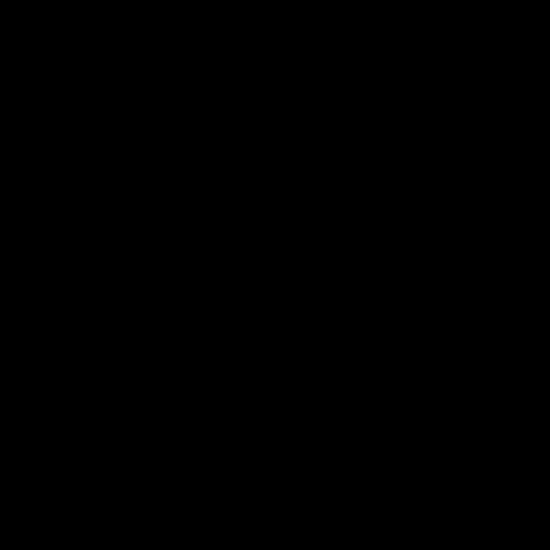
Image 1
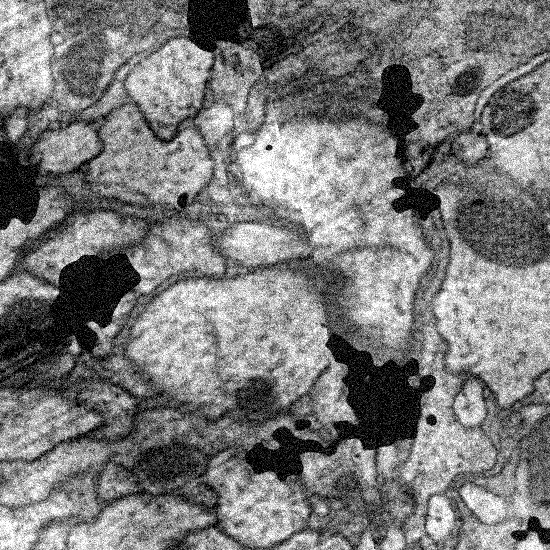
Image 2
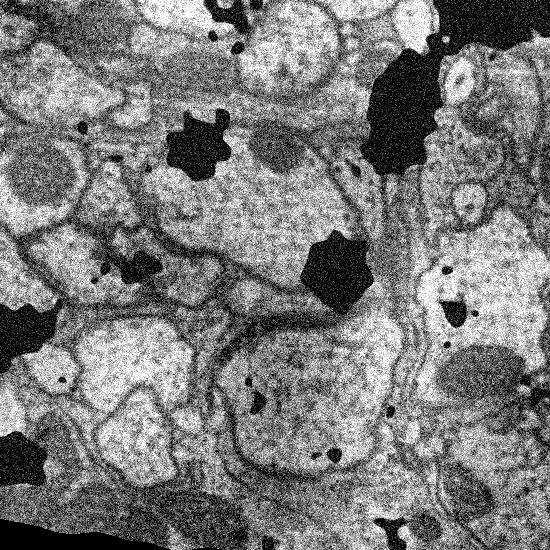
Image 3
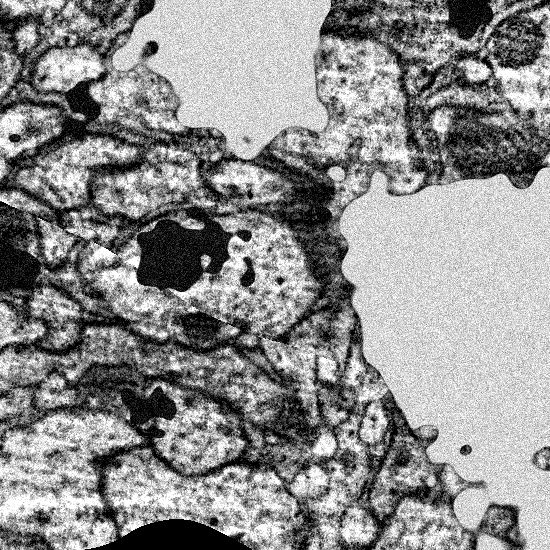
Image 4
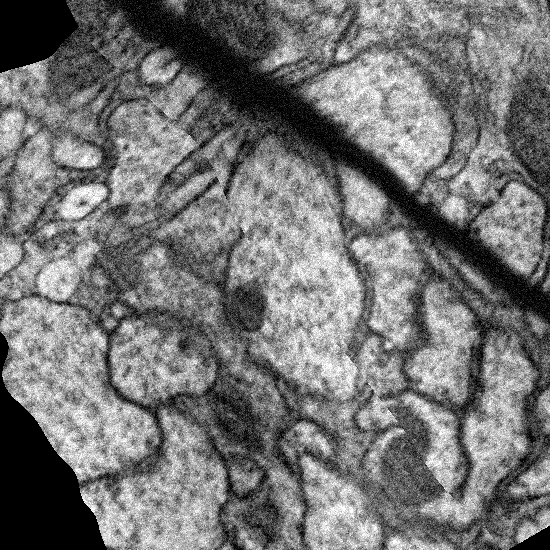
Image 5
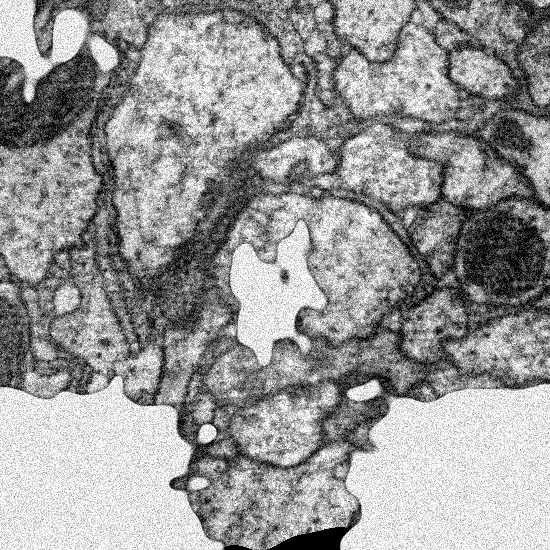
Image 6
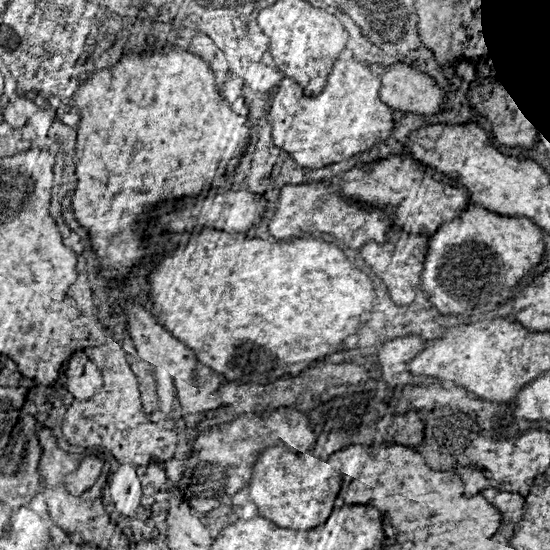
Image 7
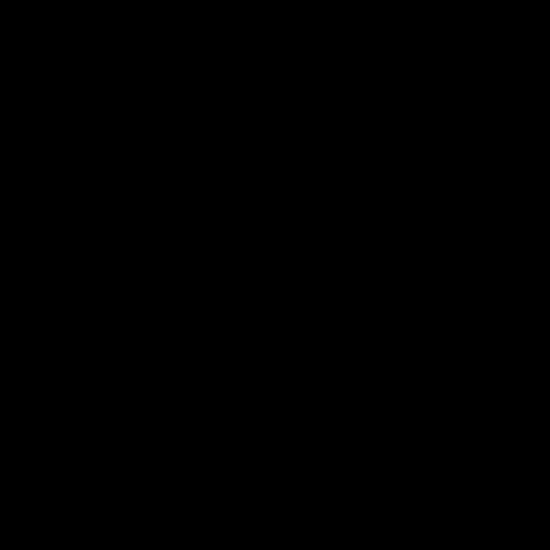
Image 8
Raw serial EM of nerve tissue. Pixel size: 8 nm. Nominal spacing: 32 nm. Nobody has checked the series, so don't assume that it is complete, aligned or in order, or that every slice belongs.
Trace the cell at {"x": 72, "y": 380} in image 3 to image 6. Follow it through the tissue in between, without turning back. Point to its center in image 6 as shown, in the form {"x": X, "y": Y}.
{"x": 472, "y": 69}

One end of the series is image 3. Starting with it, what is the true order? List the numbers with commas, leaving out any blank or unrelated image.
3, 7, 5, 2, 4, 6

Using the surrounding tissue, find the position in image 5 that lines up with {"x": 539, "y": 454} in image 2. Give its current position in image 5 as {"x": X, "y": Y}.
{"x": 99, "y": 67}

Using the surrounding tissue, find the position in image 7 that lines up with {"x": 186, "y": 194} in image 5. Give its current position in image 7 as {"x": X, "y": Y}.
{"x": 170, "y": 404}

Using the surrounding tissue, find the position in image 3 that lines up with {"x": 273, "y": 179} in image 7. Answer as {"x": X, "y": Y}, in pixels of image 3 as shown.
{"x": 204, "y": 315}

